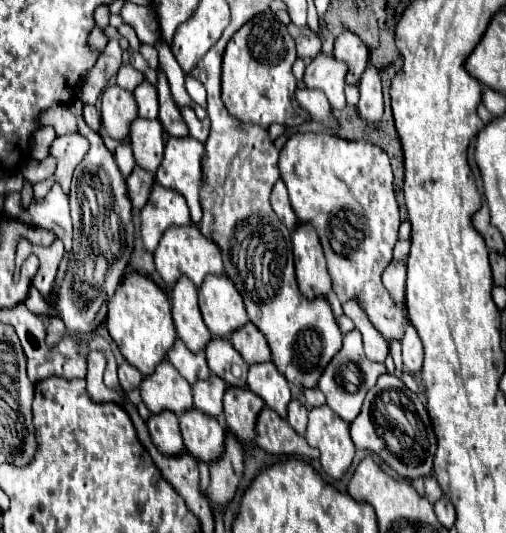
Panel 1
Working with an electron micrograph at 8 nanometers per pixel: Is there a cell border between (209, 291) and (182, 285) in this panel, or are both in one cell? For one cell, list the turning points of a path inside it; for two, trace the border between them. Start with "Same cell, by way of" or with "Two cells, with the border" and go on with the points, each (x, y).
Two cells, with the border (199, 287), (199, 305), (201, 310), (201, 317), (204, 317), (205, 325), (208, 326), (210, 332), (213, 334), (213, 337)

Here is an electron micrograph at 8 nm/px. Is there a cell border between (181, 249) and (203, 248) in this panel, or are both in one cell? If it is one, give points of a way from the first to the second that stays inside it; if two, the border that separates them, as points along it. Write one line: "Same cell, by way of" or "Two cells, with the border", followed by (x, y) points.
Same cell, by way of (192, 251)

